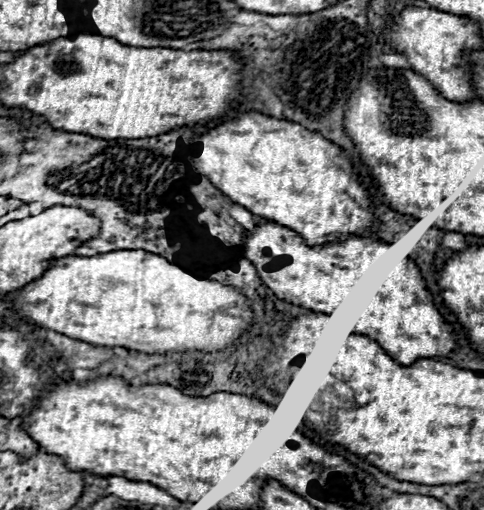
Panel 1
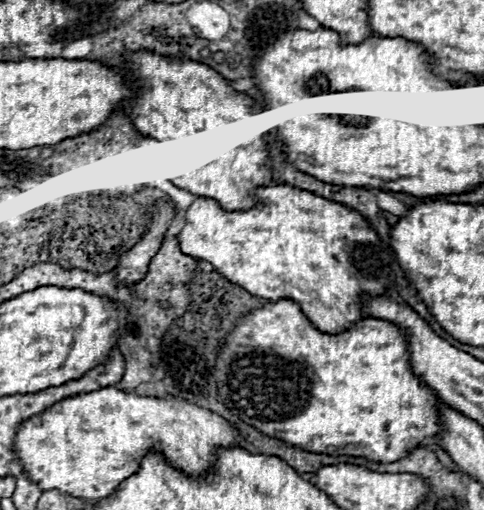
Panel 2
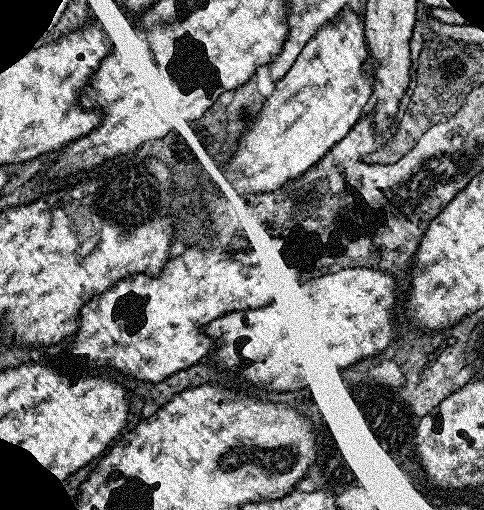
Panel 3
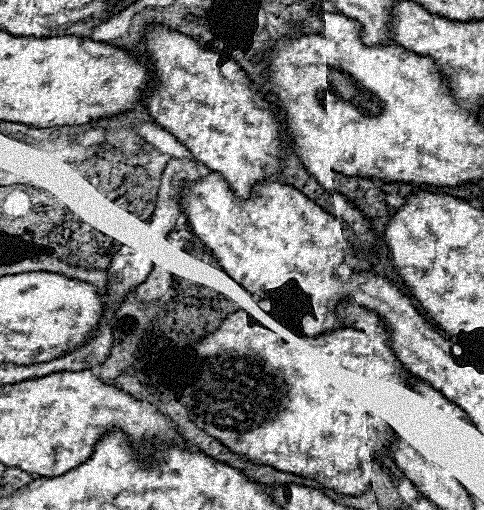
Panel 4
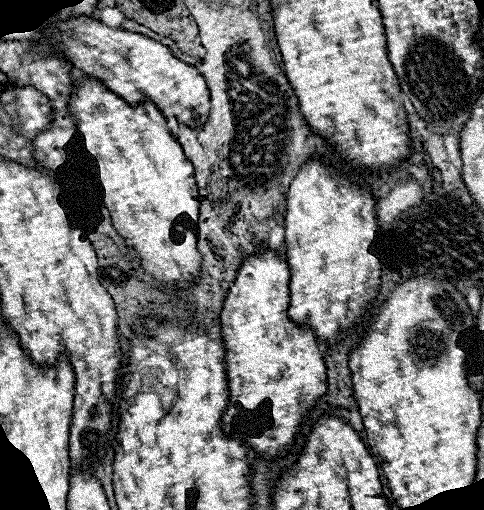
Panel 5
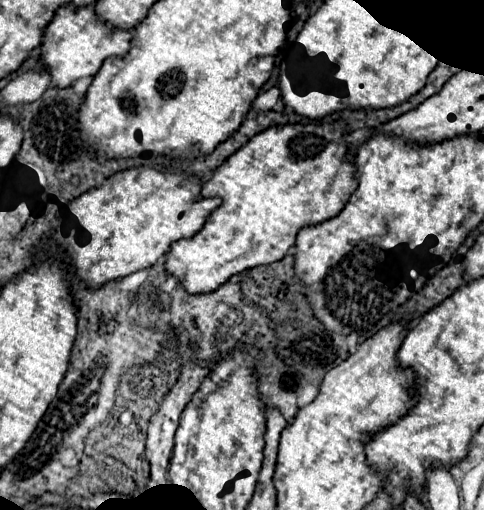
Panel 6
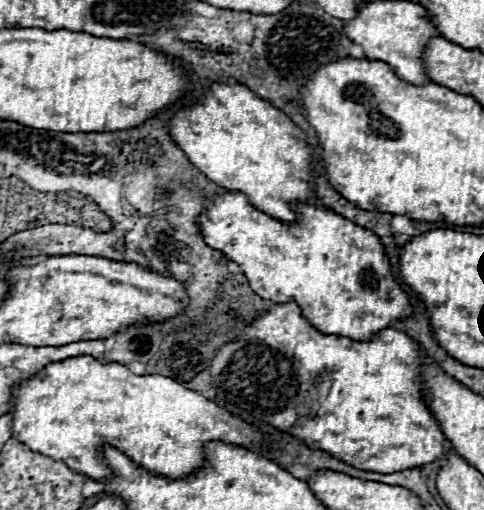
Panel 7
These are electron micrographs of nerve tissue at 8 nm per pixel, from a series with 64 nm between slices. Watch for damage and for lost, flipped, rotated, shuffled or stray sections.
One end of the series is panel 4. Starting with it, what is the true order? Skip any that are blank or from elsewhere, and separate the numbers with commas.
4, 2, 6, 7, 3, 5, 1

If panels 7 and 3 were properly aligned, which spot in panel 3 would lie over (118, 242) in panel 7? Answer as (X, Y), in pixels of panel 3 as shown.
(341, 161)

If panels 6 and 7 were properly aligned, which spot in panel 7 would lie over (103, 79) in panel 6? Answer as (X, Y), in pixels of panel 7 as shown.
(359, 64)

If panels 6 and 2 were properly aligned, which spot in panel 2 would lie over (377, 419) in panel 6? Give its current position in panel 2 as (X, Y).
(176, 466)

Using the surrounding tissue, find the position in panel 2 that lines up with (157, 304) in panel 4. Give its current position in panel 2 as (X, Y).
(160, 305)

